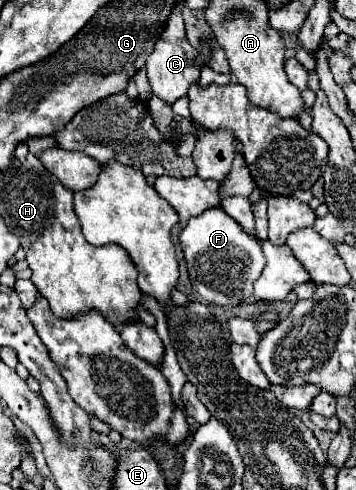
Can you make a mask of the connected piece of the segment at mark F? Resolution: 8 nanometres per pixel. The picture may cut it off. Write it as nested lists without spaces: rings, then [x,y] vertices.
[[[210,208],[202,216],[192,218],[180,234],[180,246],[188,264],[190,282],[206,302],[232,308],[252,296],[254,282],[260,278],[266,262],[262,246],[222,208]]]

